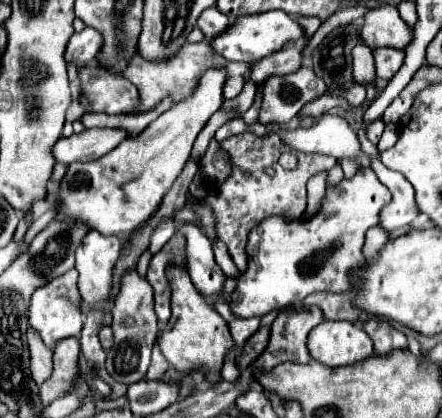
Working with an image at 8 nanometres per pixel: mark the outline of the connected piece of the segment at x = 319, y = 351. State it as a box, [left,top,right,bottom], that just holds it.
[308,321,374,367]

